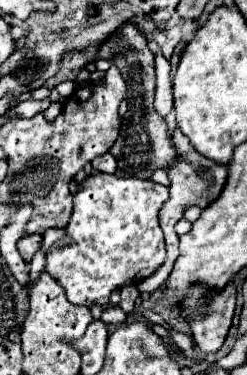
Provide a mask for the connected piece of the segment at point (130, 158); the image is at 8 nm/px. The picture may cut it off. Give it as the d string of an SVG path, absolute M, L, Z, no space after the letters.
M125 24L119 32L115 32L99 50L97 58L109 58L123 74L127 82L127 100L129 108L123 116L123 126L117 142L109 150L123 172L135 178L151 180L153 172L163 168L169 170L177 160L177 150L171 142L171 134L167 128L167 122L163 116L155 112L153 100L155 100L155 58L147 48L147 40L141 30L137 30L133 24Z

